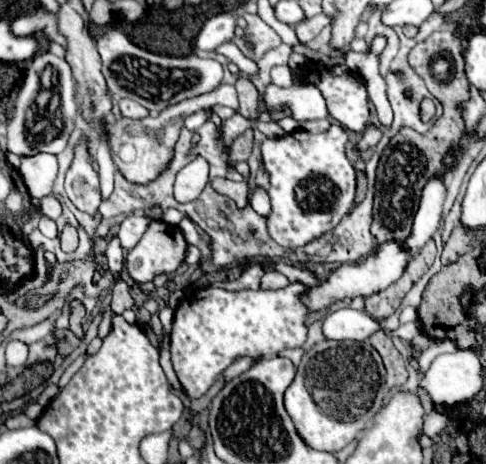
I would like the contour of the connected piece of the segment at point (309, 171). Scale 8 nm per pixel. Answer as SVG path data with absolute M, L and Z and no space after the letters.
M331 125L325 133L309 133L297 129L279 139L261 141L261 161L269 175L269 197L271 197L271 215L269 215L269 233L277 243L285 243L285 247L295 249L305 243L317 239L319 235L331 231L345 213L351 211L355 199L355 169L345 157L347 133L341 125Z

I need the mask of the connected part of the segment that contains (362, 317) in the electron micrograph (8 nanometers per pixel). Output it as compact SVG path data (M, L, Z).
M343 307L333 311L323 321L323 333L333 341L367 341L373 333L377 333L381 325L365 311L355 311L351 307Z

